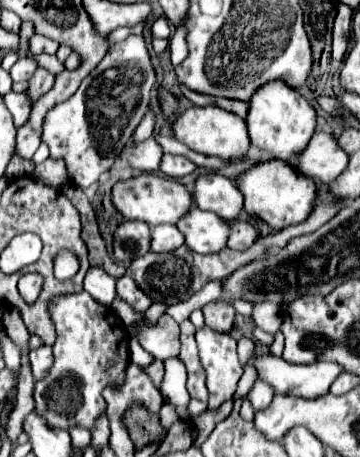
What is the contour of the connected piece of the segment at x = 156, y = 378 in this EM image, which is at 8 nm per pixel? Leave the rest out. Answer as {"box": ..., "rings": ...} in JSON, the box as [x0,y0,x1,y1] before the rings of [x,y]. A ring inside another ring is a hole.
{"box":[145,360,165,388],"rings":[[[155,360],[151,366],[145,368],[145,372],[153,378],[153,384],[159,388],[159,386],[161,386],[161,380],[163,380],[163,374],[165,374],[165,370],[163,370],[163,362],[161,362],[161,360]]]}

